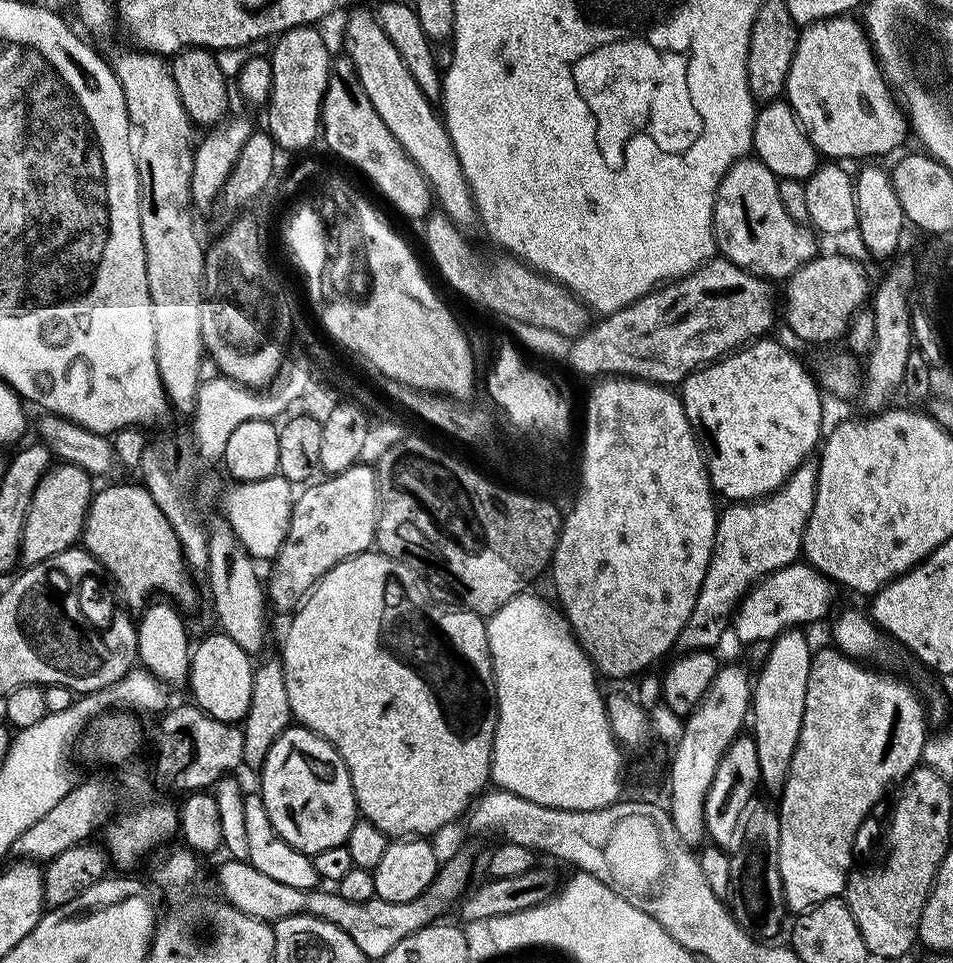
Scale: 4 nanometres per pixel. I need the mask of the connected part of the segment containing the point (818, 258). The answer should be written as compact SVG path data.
M836 252L830 253L829 256L823 254L813 256L787 277L782 287L784 287L784 320L788 323L789 330L808 344L828 344L831 340L838 339L840 328L849 327L852 317L865 307L870 296L870 284L868 288L868 276L864 273L863 266L848 256L839 256Z

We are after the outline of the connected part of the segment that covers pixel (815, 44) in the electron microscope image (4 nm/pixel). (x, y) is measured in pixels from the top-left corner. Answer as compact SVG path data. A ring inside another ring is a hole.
M848 14L831 16L828 20L817 20L815 24L807 25L800 32L796 53L790 62L786 89L788 107L800 121L801 128L816 147L817 153L836 162L880 158L876 156L884 156L887 152L894 151L903 142L904 135L907 137L910 132L910 125L884 78L884 71L880 68L876 53L872 51L872 44L868 41L861 21L851 20L852 18Z

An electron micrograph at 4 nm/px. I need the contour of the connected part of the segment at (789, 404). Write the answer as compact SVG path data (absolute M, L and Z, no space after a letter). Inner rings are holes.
M757 339L755 342L741 347L739 350L707 366L701 366L682 381L682 389L684 388L684 392L682 391L682 399L684 401L684 409L686 410L686 418L692 424L693 430L696 432L696 439L700 441L704 449L704 458L708 461L708 479L712 482L712 491L721 497L724 495L726 498L725 501L728 502L751 502L769 496L771 492L781 488L791 478L792 471L805 463L811 457L808 456L811 452L813 455L817 451L818 445L822 440L820 427L824 424L824 408L820 405L822 392L818 387L817 381L814 379L814 376L811 376L800 365L798 357L791 356L782 345L775 344L774 341L768 339Z

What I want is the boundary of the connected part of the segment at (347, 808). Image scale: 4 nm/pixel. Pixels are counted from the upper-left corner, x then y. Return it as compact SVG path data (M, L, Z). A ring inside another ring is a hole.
M289 726L278 738L278 742L270 746L270 754L266 754L266 762L259 769L258 776L258 794L264 800L266 814L270 814L270 822L276 833L290 846L313 857L322 850L330 850L330 846L348 843L350 826L354 826L358 819L358 809L348 768L330 742L326 742L309 728Z

